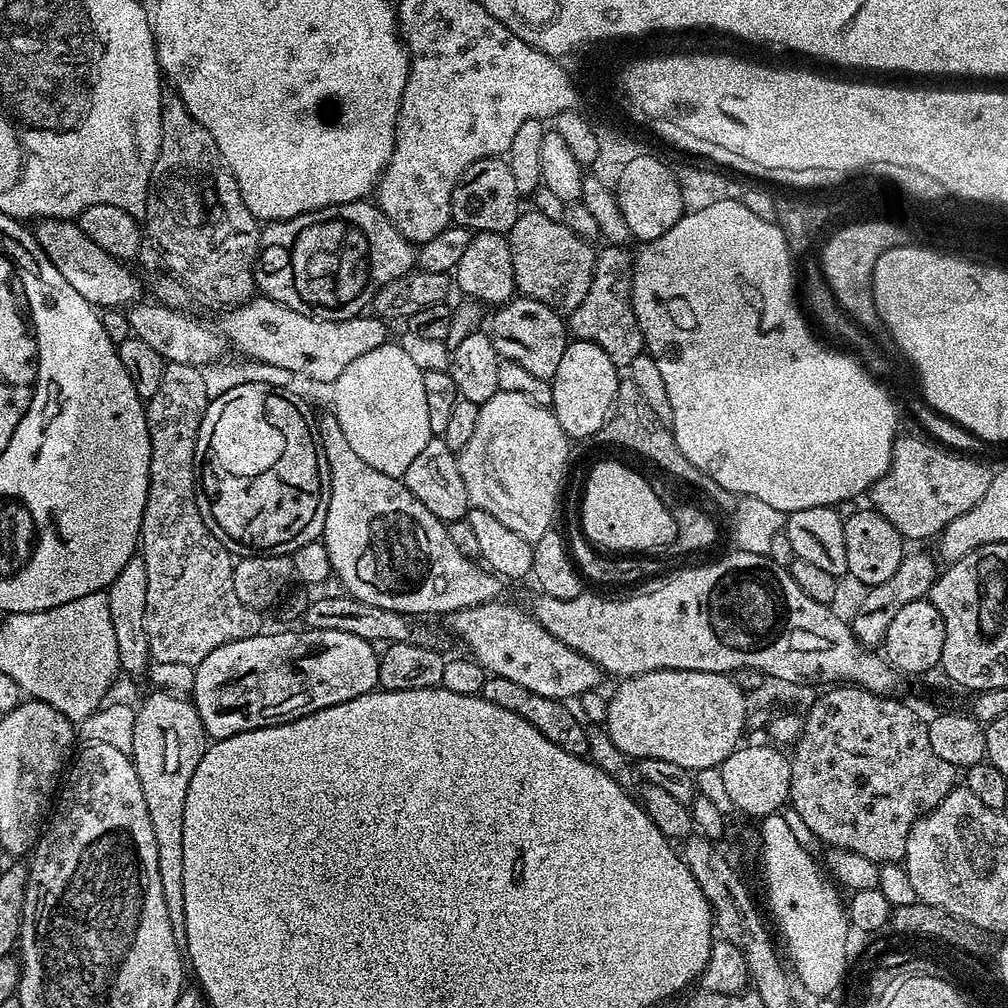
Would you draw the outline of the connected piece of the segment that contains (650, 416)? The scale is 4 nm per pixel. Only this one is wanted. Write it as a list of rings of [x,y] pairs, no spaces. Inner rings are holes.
[[[621,379],[616,401],[612,404],[612,414],[602,426],[598,436],[608,444],[617,444],[620,448],[629,448],[630,451],[637,452],[642,459],[657,464],[662,471],[669,472],[670,475],[677,476],[678,479],[685,480],[688,484],[693,484],[702,495],[709,496],[718,507],[725,508],[725,510],[736,507],[737,497],[733,492],[726,490],[726,486],[718,486],[718,482],[714,482],[714,478],[710,478],[710,474],[698,470],[698,466],[694,466],[690,462],[690,458],[686,458],[686,454],[682,454],[678,442],[672,437],[671,427],[663,424],[658,418],[658,414],[654,414],[654,410],[650,410],[646,398],[642,398],[638,386],[634,386],[632,380]]]

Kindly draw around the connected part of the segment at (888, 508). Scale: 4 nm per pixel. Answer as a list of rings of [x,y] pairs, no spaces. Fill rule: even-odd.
[[[901,435],[892,448],[892,467],[870,489],[871,507],[880,512],[882,518],[886,518],[886,522],[890,522],[890,526],[894,526],[894,530],[898,530],[908,542],[928,540],[931,536],[932,539],[939,537],[940,531],[950,522],[954,522],[954,518],[958,518],[958,514],[966,514],[966,510],[970,510],[970,506],[978,506],[982,494],[986,494],[986,490],[990,490],[990,482],[993,477],[993,473],[988,472],[986,465],[979,464],[978,461],[968,457],[971,455],[957,454],[931,439],[923,439]]]

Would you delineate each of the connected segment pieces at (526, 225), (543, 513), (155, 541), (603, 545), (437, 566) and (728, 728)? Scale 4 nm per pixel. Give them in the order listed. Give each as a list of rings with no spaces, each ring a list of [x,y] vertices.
[[[535,210],[521,211],[518,222],[506,234],[510,246],[510,262],[514,262],[514,282],[521,297],[537,300],[555,308],[561,314],[571,314],[586,298],[590,282],[594,278],[597,249],[591,248],[572,228],[567,228],[564,220],[546,218],[546,214]]]
[[[496,392],[494,398],[490,398],[486,403],[480,405],[474,435],[470,437],[470,442],[466,442],[466,446],[458,454],[460,469],[462,470],[462,482],[466,482],[469,505],[478,510],[486,510],[486,514],[494,514],[494,518],[498,518],[498,522],[502,522],[509,530],[514,530],[514,534],[526,538],[526,542],[530,542],[532,545],[536,544],[538,538],[542,538],[542,534],[553,531],[555,525],[552,523],[556,520],[556,507],[560,504],[560,491],[563,490],[564,479],[568,476],[568,444],[570,445],[570,437],[564,433],[562,426],[558,426],[558,418],[552,413],[551,408],[543,408],[534,402],[530,402],[530,398],[526,398],[526,394]]]
[[[165,363],[158,390],[154,390],[144,410],[150,434],[150,470],[138,548],[146,566],[146,638],[150,642],[151,659],[160,664],[195,666],[206,658],[206,654],[214,654],[218,646],[261,635],[263,628],[260,627],[264,624],[260,617],[263,615],[238,598],[234,590],[234,557],[218,538],[214,538],[214,534],[210,534],[198,510],[194,450],[198,442],[196,432],[202,426],[209,399],[197,365]]]
[[[596,464],[588,472],[588,481],[584,484],[584,501],[580,504],[580,524],[584,527],[584,536],[600,550],[612,554],[648,554],[651,548],[659,544],[671,545],[676,539],[673,509],[660,504],[660,498],[652,489],[652,484],[644,480],[640,472],[628,472],[624,464]]]
[[[326,414],[322,417],[320,424],[318,420],[318,443],[322,453],[323,467],[326,469],[326,475],[330,478],[330,502],[326,510],[326,526],[324,527],[322,543],[326,546],[326,554],[330,554],[332,576],[344,583],[343,591],[347,595],[358,598],[362,602],[370,602],[370,606],[382,606],[382,610],[394,610],[401,612],[403,616],[413,618],[428,618],[424,616],[440,615],[443,617],[445,614],[451,614],[463,608],[485,604],[501,595],[501,577],[485,567],[483,563],[477,562],[473,557],[462,554],[462,550],[458,550],[458,546],[454,546],[454,542],[450,538],[448,524],[434,514],[430,514],[430,510],[426,510],[426,506],[422,506],[422,502],[418,502],[418,498],[414,498],[414,494],[410,494],[410,490],[404,485],[403,479],[384,474],[381,470],[376,470],[369,463],[364,462],[362,458],[358,458],[354,450],[350,448],[349,442],[346,442],[346,437],[338,424],[338,418],[333,414]]]
[[[663,668],[662,670],[654,670],[646,674],[638,674],[630,676],[619,681],[620,684],[616,688],[616,693],[611,693],[608,696],[608,719],[606,721],[606,729],[608,728],[608,736],[612,739],[612,744],[624,756],[636,756],[637,761],[645,760],[646,758],[662,758],[662,762],[674,762],[674,766],[682,766],[689,770],[697,770],[696,768],[712,768],[719,769],[720,764],[727,756],[735,751],[741,743],[740,735],[745,735],[746,729],[744,723],[750,711],[748,705],[749,697],[742,691],[734,681],[731,675],[723,672],[695,672],[694,670],[670,670]]]

